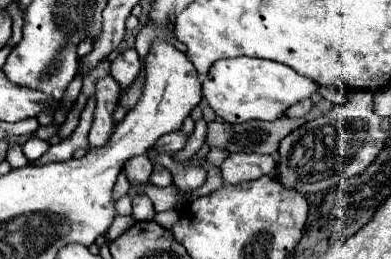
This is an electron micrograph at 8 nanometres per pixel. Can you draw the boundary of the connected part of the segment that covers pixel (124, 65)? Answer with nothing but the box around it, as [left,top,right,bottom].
[110,49,140,93]

